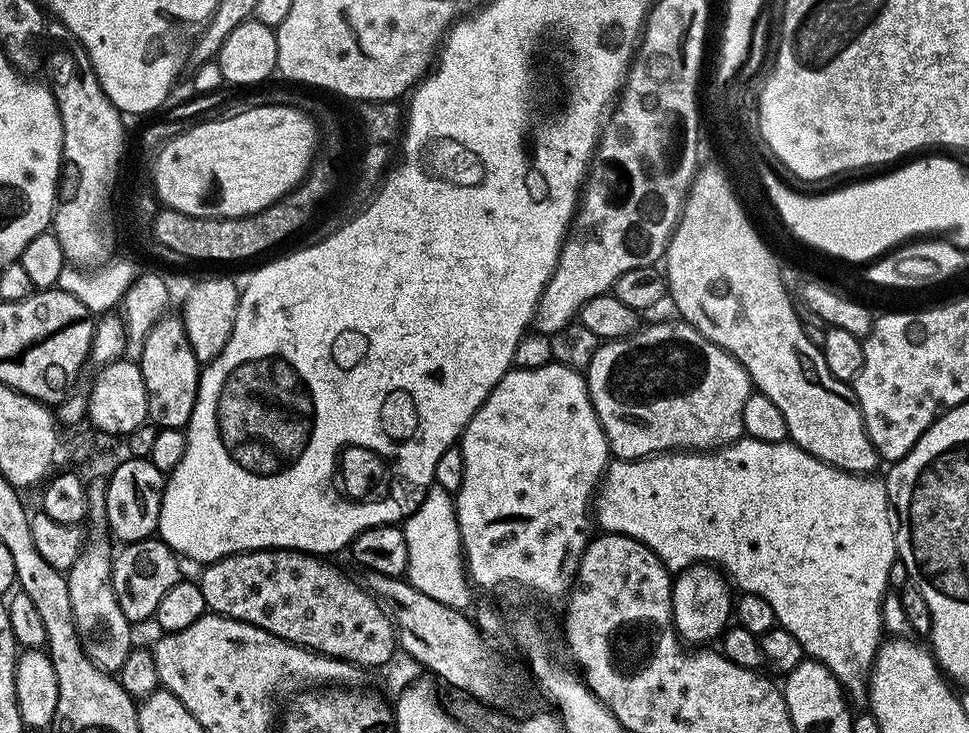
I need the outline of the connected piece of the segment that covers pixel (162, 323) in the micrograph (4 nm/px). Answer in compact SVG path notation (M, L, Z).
M170 315L160 318L152 327L145 342L143 342L143 353L139 358L140 373L146 382L148 398L148 414L157 427L183 429L193 412L194 402L197 400L197 388L200 378L200 363L190 346L188 335L185 332L183 321L179 317Z

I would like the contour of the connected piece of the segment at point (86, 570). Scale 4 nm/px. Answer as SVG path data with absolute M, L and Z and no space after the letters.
M85 543L80 559L74 562L74 566L68 569L66 575L70 586L70 606L74 606L74 622L78 630L78 638L82 642L82 650L86 650L90 662L94 662L101 670L116 674L123 667L128 655L132 653L134 624L127 620L126 615L122 612L122 607L119 606L118 598L115 596L112 585L113 556L113 549L108 549L104 544Z

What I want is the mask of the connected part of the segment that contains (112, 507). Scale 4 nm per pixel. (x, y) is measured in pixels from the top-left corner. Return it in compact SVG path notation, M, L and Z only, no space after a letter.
M151 458L123 460L117 463L114 474L108 480L106 490L107 531L112 531L125 545L137 543L157 535L164 501L166 473L154 466Z

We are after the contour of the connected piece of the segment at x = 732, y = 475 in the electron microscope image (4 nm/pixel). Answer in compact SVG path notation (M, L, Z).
M741 438L732 444L715 450L673 450L661 452L655 456L646 456L643 460L613 459L602 481L602 487L594 500L594 520L605 533L617 532L619 536L629 536L641 540L658 559L664 561L669 573L679 574L694 564L711 564L720 569L733 585L740 587L741 593L758 594L774 610L776 623L790 630L798 642L802 642L805 657L816 660L828 668L841 685L845 693L863 697L870 679L872 664L876 661L876 652L880 649L885 635L882 610L885 593L890 585L888 575L890 566L898 559L896 554L896 529L894 516L888 502L888 485L883 479L865 478L860 474L842 472L831 468L814 458L797 444L785 442L762 442L751 438Z

